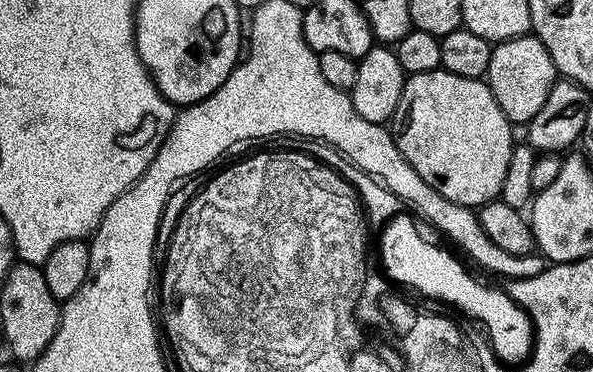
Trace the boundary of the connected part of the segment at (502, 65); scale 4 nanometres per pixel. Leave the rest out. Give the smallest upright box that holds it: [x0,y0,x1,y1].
[484,36,559,124]

